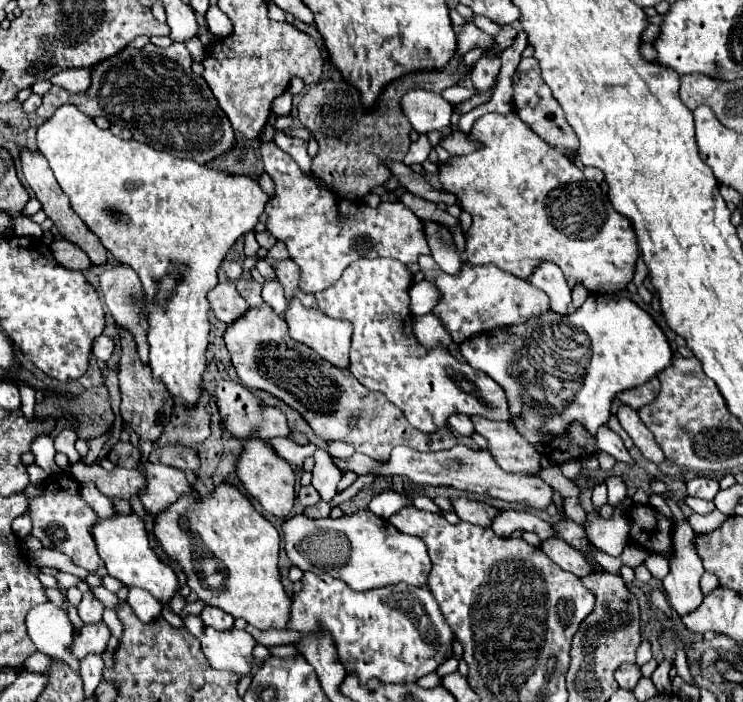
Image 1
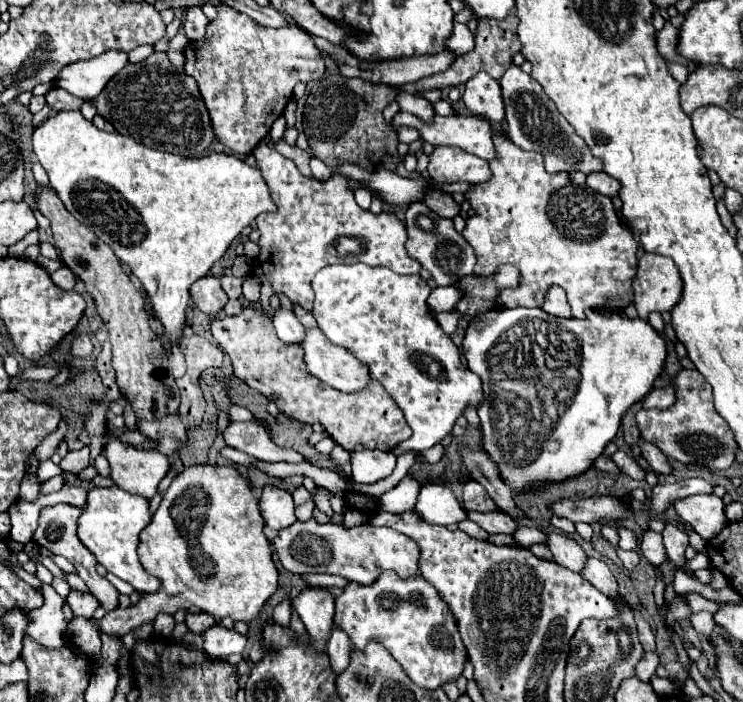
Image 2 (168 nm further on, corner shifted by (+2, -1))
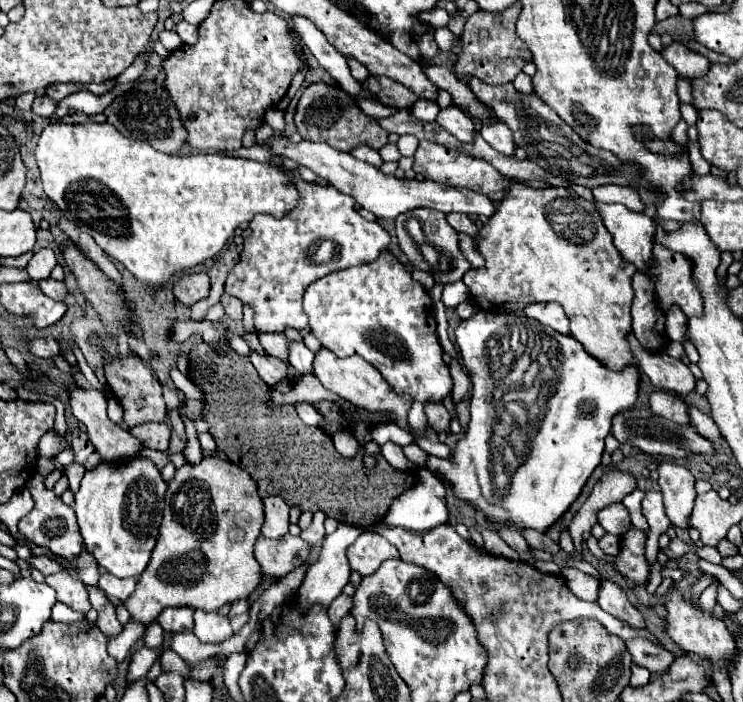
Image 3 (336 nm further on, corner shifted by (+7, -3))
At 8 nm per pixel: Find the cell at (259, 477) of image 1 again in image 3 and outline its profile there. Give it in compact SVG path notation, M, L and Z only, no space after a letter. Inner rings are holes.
M266 497L264 499L264 511L266 511L266 521L262 525L262 535L280 539L282 535L288 533L288 505L280 497Z

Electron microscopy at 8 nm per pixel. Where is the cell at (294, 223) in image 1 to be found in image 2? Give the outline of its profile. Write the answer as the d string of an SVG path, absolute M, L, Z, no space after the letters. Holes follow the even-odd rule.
M267 143L253 149L253 155L257 159L259 171L263 173L263 179L269 185L271 199L277 205L275 213L261 213L257 217L257 229L261 233L261 255L253 259L253 273L261 283L271 281L275 293L283 293L293 303L301 303L305 309L311 309L311 281L321 267L331 263L381 265L395 273L421 271L421 265L417 265L417 261L413 261L405 249L407 233L397 215L391 211L381 211L379 215L363 211L355 203L353 193L347 191L345 177L331 177L329 181L303 177L291 159L285 159ZM343 235L359 239L363 243L363 253L351 257L335 257L337 239Z

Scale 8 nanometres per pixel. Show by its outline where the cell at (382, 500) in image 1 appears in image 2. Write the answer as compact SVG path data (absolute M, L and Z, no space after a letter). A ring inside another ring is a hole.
M405 475L395 489L383 493L377 499L379 509L385 509L389 513L405 513L405 511L413 509L413 503L417 503L419 491L421 491L421 483L417 479L413 479L411 475Z

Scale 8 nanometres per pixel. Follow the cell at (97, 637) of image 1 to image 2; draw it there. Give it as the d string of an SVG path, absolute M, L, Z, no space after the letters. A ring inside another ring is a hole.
M195 465L187 467L173 479L151 523L139 537L139 559L151 575L161 579L161 589L157 593L141 595L141 601L137 605L105 613L103 619L95 621L99 633L121 637L137 629L139 625L153 621L159 613L175 613L177 609L189 607L211 613L215 619L231 617L233 621L249 623L251 619L257 619L261 615L263 605L277 591L279 571L273 561L271 541L263 533L259 503L253 497L249 483L231 465Z

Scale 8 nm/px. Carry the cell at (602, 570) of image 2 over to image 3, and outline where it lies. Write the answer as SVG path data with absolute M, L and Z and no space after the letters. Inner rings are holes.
M604 581L600 585L600 593L598 593L598 605L610 613L616 619L624 619L624 623L628 623L630 627L636 629L644 629L644 617L642 613L626 599L624 591L612 583L612 581Z

